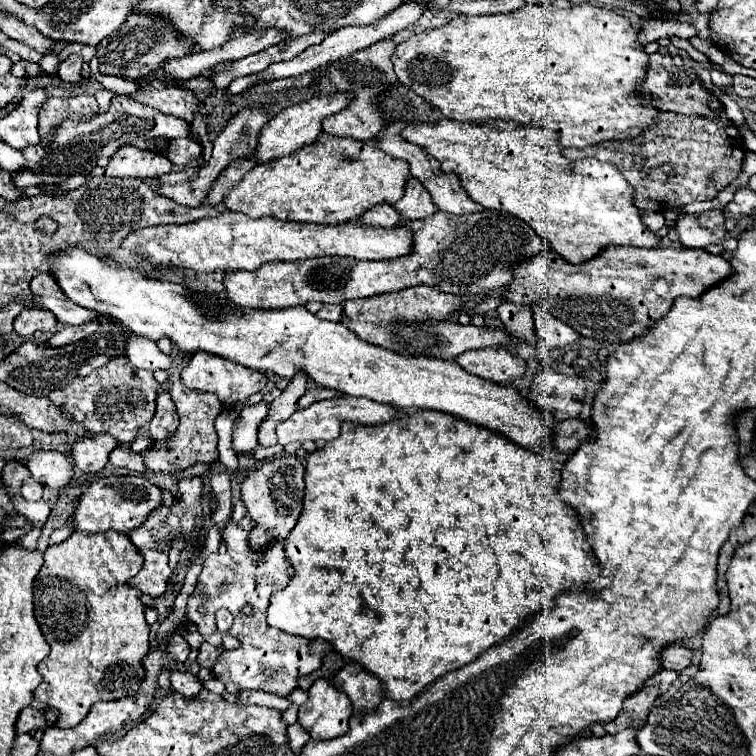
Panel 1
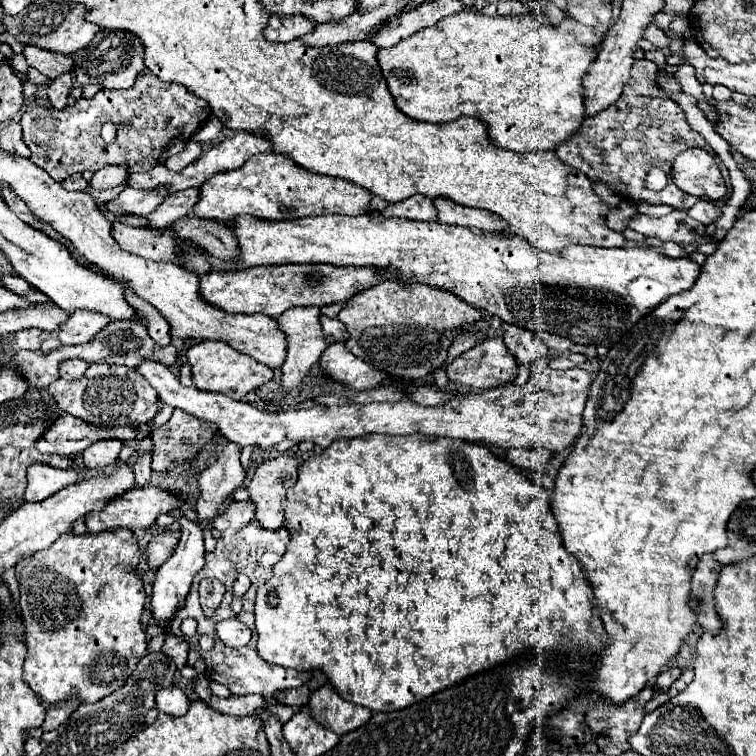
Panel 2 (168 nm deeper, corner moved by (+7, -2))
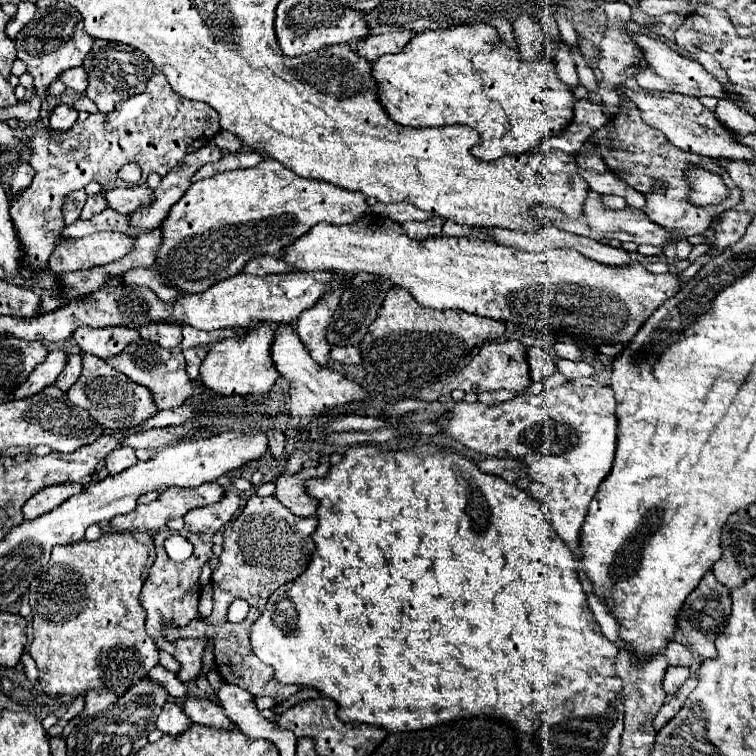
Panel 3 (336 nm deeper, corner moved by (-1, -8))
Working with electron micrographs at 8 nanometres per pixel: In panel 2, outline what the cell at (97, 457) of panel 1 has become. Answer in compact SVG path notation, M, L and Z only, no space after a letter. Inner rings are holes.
M100 440L100 442L92 444L92 446L88 446L82 452L86 468L102 470L102 468L114 464L118 460L120 448L122 448L122 442L120 440Z

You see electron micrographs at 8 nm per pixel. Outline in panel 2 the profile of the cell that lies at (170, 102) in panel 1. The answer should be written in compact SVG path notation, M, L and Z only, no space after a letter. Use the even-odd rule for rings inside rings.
M142 72L128 90L100 90L94 98L82 98L74 106L50 112L48 116L28 110L22 114L20 124L24 142L32 150L30 162L46 170L56 182L62 182L72 174L82 174L84 170L96 172L108 164L128 166L130 172L146 172L158 162L164 150L178 140L192 138L208 118L210 106L184 86L168 84L150 72ZM104 122L112 122L118 128L118 136L112 144L106 144L100 136Z

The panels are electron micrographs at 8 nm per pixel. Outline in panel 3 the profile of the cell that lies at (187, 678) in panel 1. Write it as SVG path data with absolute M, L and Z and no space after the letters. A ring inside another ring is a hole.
M168 702L156 720L156 728L170 736L178 736L190 726L190 718L186 716L186 712L182 712L182 706L176 702Z

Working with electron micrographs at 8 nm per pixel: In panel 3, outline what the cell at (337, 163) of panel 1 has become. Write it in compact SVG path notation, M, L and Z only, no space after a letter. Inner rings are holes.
M268 158L268 160L262 160L254 168L220 172L218 176L212 176L212 178L192 184L186 190L186 194L172 206L168 218L162 222L164 242L158 250L154 268L158 272L162 272L170 284L174 284L176 288L180 288L188 294L204 292L212 284L242 272L244 264L252 256L278 254L286 244L290 244L298 236L306 234L318 222L350 224L366 214L370 214L366 196L338 188L328 182L300 178L292 170L282 166L278 160Z

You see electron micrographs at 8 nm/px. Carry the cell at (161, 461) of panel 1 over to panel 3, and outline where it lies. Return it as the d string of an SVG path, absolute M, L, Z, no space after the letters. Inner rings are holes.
M190 348L190 350L184 350L184 356L186 356L186 372L192 380L198 380L198 370L200 370L200 364L206 356L206 348Z

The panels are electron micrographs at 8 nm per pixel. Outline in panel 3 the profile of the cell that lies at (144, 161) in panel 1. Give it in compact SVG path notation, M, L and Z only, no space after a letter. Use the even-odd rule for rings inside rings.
M102 192L92 194L92 196L88 196L88 200L86 200L84 208L82 208L80 218L82 218L82 220L92 218L94 214L98 214L98 212L102 212L102 210L106 210L106 200L102 200Z

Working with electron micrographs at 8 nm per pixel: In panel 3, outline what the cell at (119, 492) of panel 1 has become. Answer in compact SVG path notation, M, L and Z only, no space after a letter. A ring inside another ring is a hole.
M216 482L202 484L198 488L166 488L154 502L140 504L130 514L116 516L111 520L110 525L116 531L152 530L152 532L158 532L158 530L166 528L166 524L172 518L180 518L180 516L184 516L186 512L190 512L194 508L200 508L200 506L218 502L222 498L222 494L224 494L224 490Z

